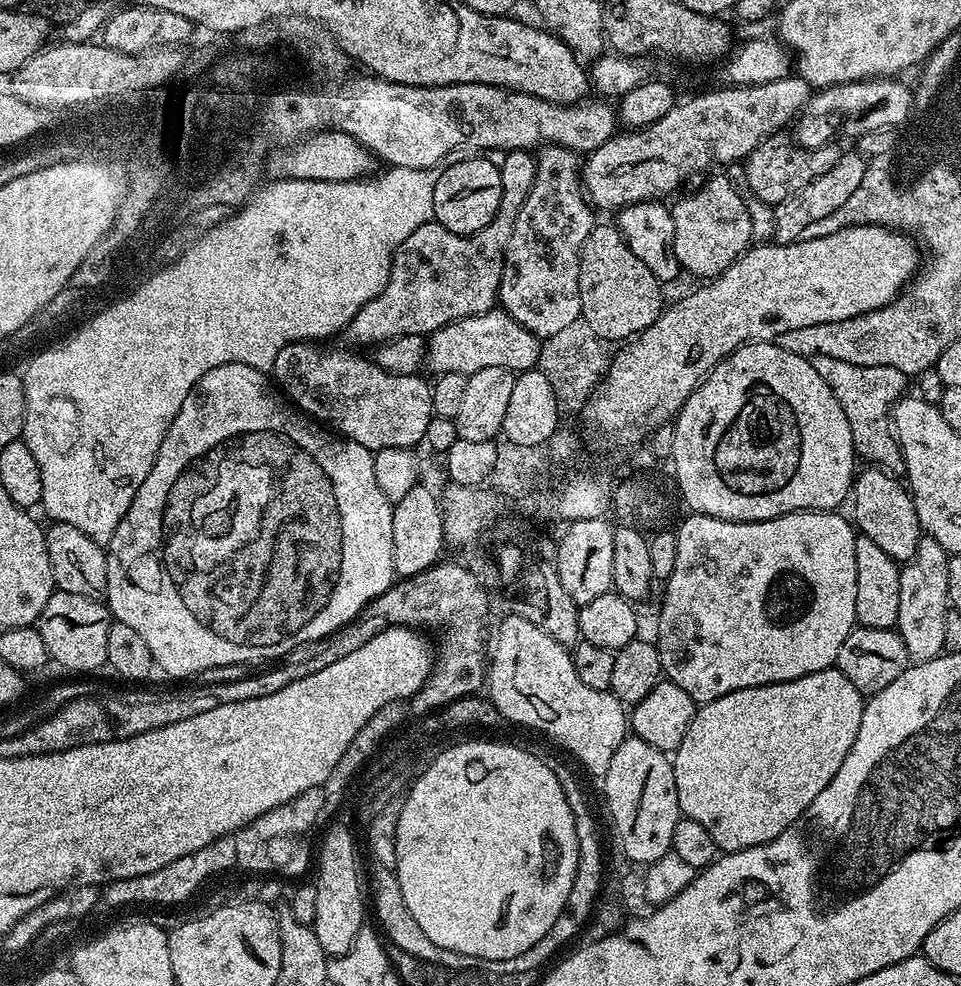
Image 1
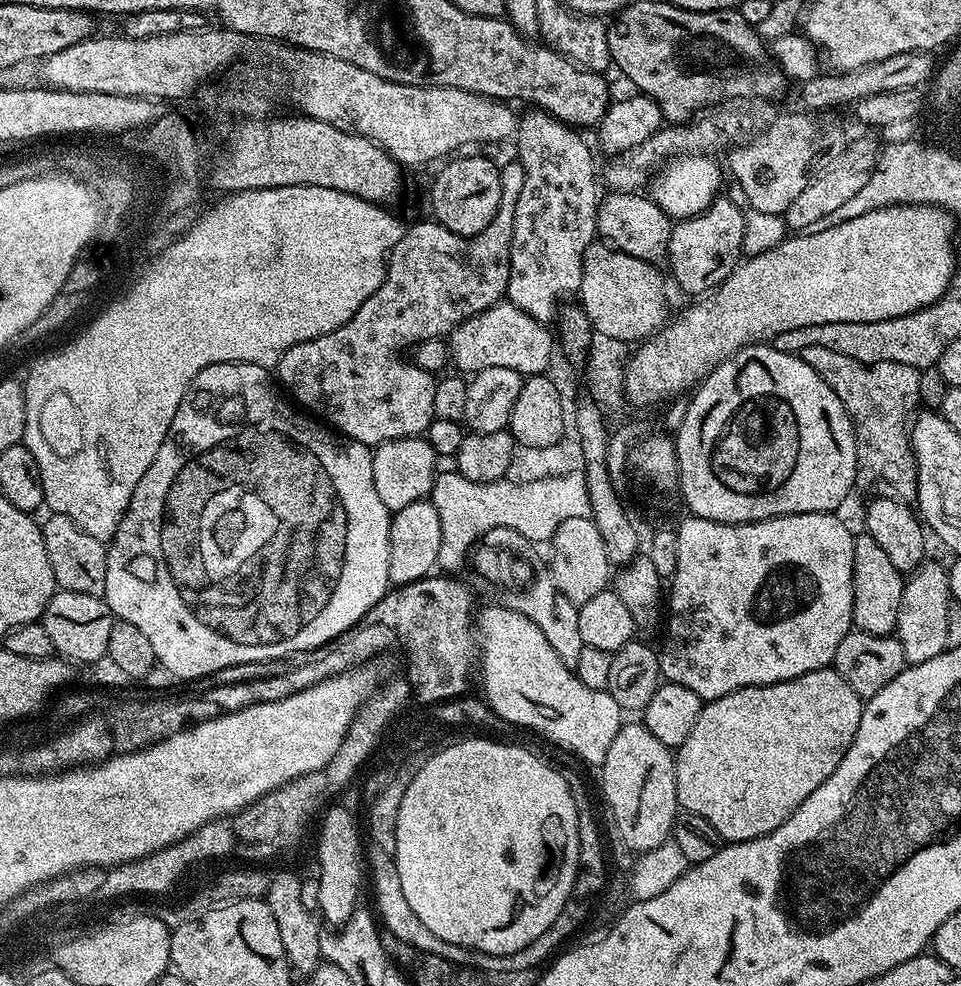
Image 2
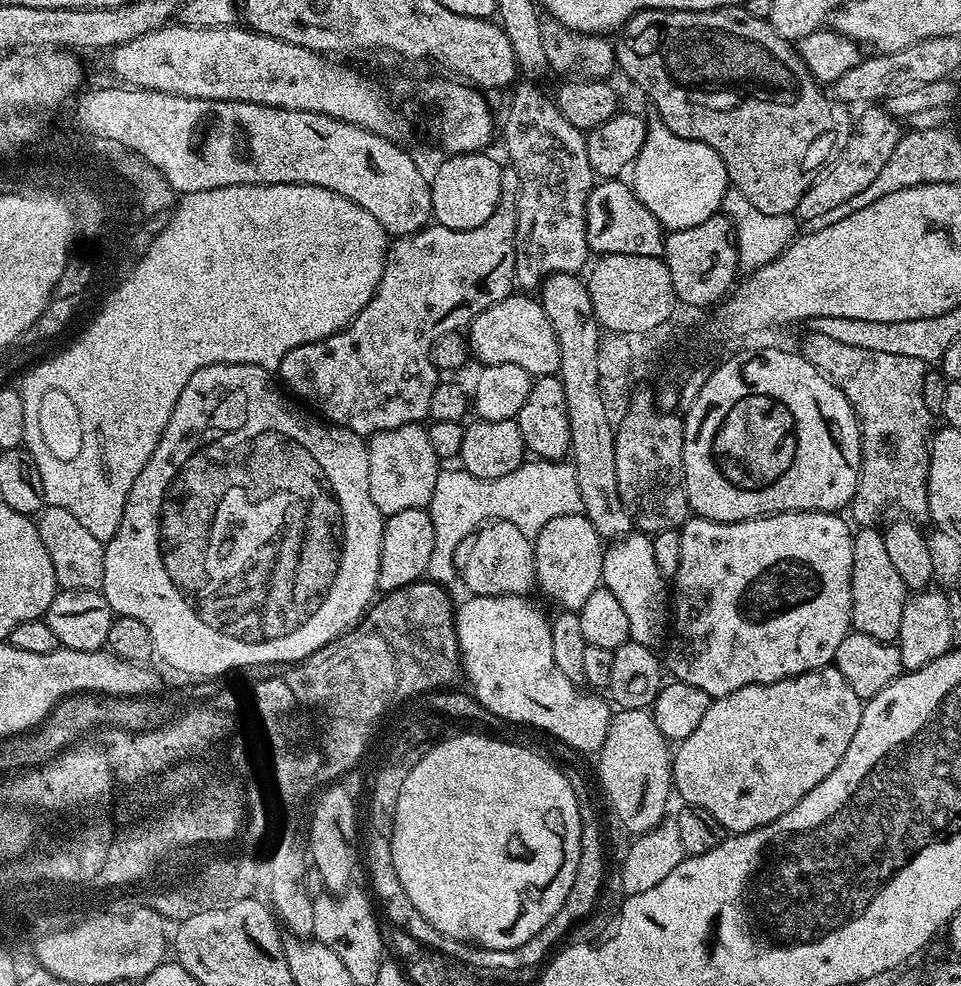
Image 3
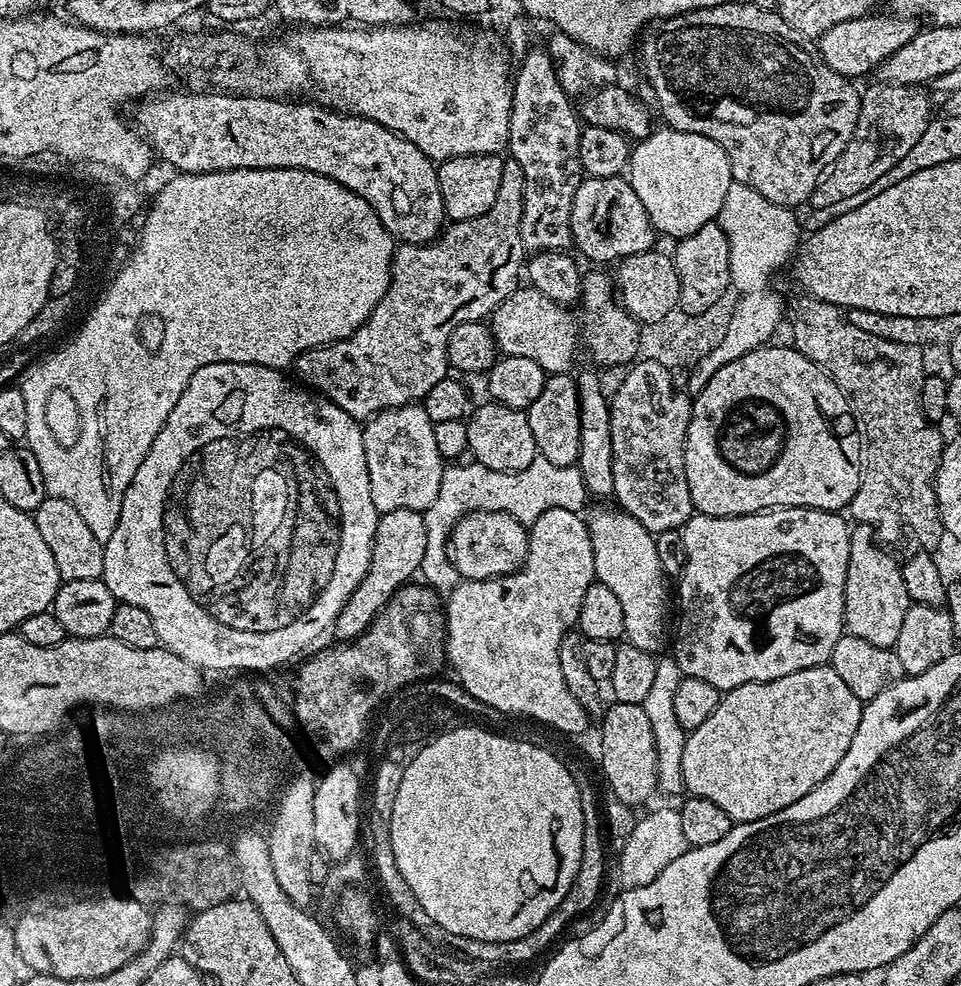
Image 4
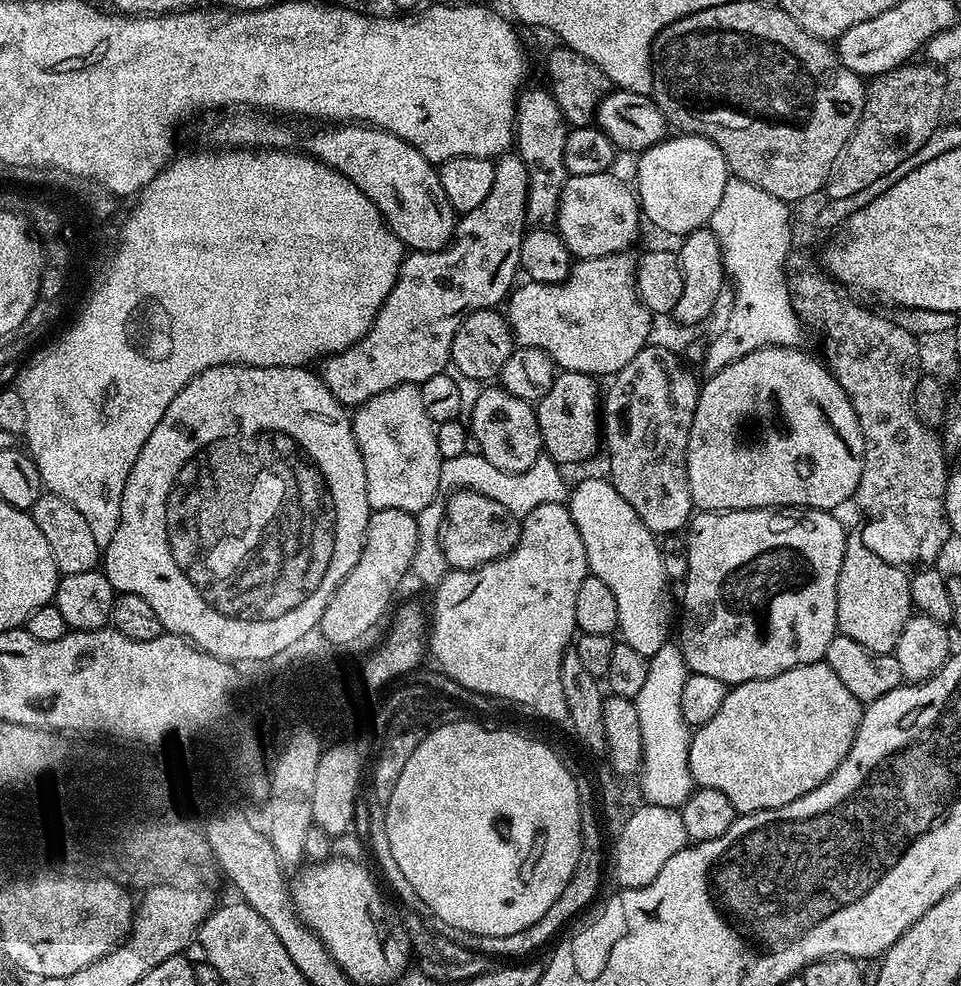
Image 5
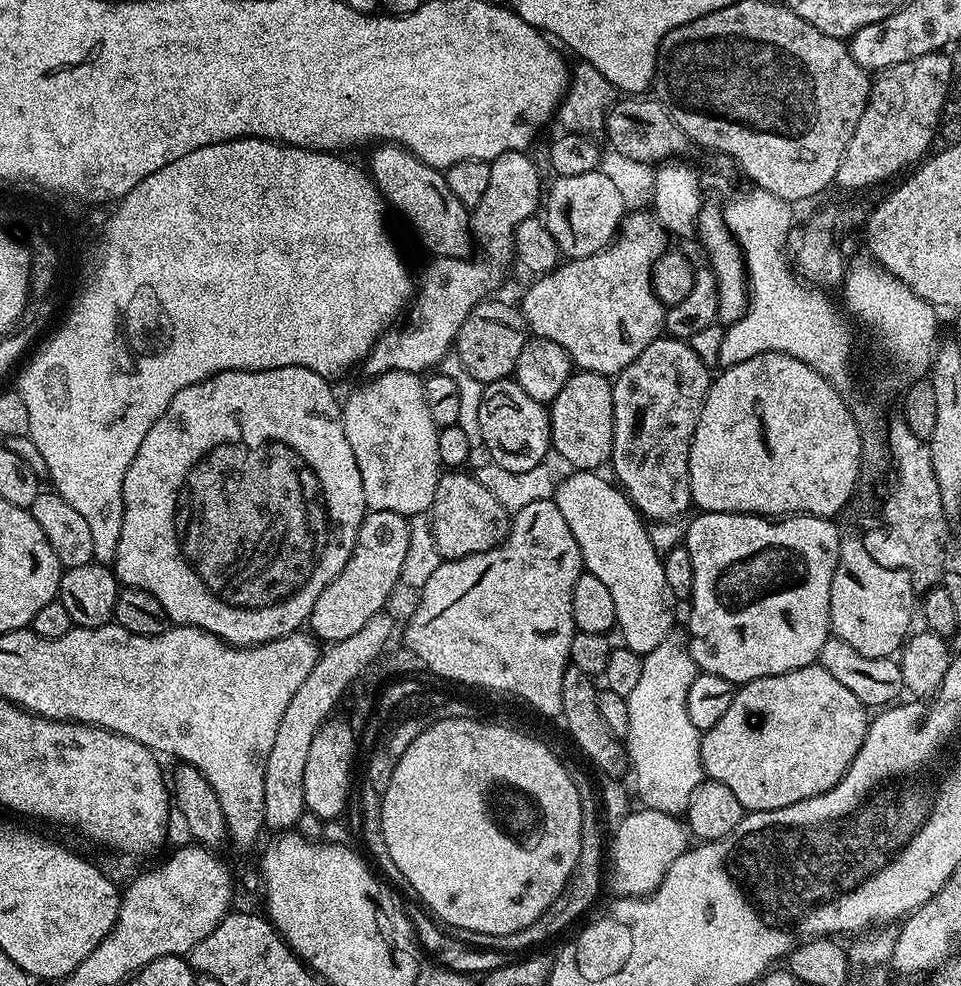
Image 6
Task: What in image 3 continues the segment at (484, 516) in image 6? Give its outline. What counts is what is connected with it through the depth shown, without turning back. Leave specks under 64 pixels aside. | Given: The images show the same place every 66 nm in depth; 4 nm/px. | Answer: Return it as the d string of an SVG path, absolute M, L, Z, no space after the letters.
M493 520L462 541L456 554L456 569L459 572L459 583L464 583L473 596L523 596L531 593L531 588L536 584L536 549L533 541L518 530L518 526L504 520Z

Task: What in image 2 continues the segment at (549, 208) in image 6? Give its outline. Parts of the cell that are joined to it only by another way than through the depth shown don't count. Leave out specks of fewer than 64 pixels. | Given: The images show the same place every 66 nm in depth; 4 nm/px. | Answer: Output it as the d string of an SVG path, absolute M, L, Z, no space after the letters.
M609 191L607 195L605 200L603 197L599 201L596 210L597 233L621 252L642 258L642 262L663 265L668 259L674 220L657 206L651 195L614 191Z

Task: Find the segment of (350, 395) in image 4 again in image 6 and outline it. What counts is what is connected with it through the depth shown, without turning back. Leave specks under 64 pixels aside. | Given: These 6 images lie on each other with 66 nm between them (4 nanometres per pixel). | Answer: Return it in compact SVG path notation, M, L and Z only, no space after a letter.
M527 151L507 152L490 161L490 182L486 186L486 194L482 194L482 202L478 202L470 212L470 227L478 251L471 258L438 256L429 259L424 273L418 276L404 329L393 326L377 338L376 345L362 361L365 377L381 376L387 372L424 374L435 369L453 349L458 330L462 322L466 322L466 314L495 293L492 291L503 282L508 272L508 263L511 265L514 260L512 247L518 222L526 222L526 218L537 215L542 204L540 172L528 155Z

